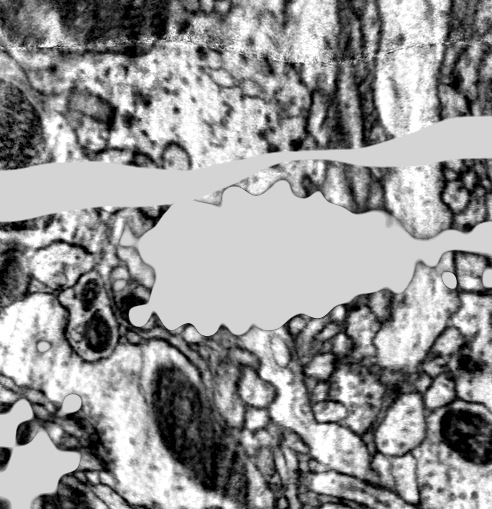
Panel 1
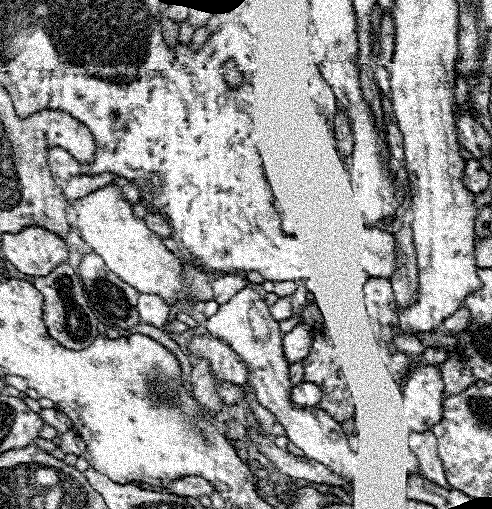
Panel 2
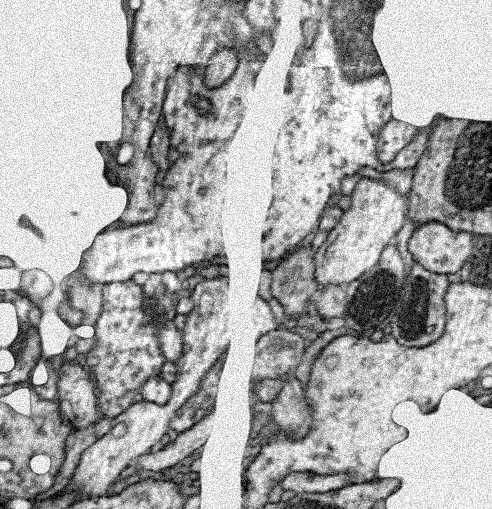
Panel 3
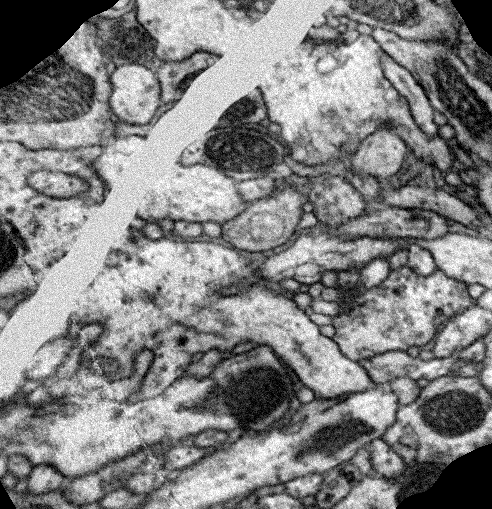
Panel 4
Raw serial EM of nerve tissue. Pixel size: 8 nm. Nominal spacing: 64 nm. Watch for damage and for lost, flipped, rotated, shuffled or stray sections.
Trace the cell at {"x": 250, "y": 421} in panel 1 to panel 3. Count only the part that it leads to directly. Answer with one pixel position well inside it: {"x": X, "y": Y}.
{"x": 267, "y": 390}

